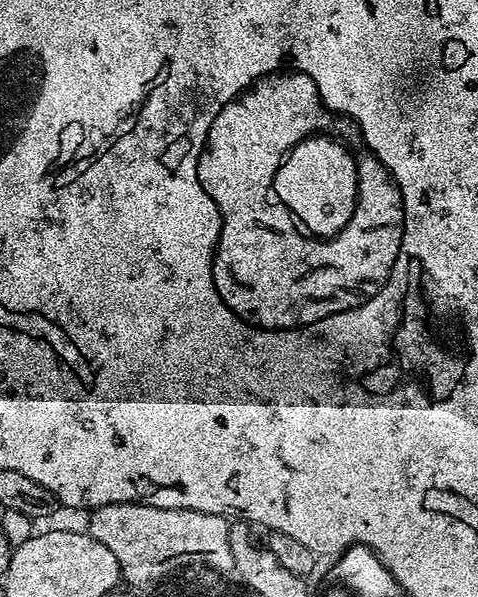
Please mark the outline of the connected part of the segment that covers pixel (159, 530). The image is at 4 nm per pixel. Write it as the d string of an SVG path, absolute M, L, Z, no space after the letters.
M115 503L97 507L89 515L92 516L88 519L88 527L86 526L87 534L92 535L94 541L102 541L102 545L106 545L106 549L110 549L110 553L114 553L122 577L130 577L130 551L146 551L146 547L166 547L170 551L196 549L196 541L200 541L200 539L196 539L196 535L198 537L206 535L206 539L210 539L216 535L216 529L222 531L222 522L216 521L214 513L202 513L194 509L158 509L141 503Z

